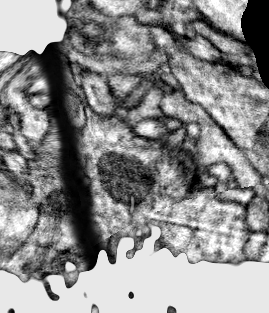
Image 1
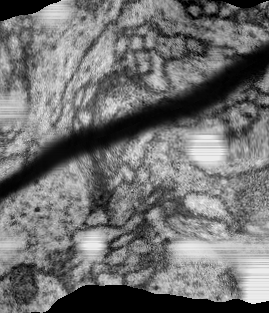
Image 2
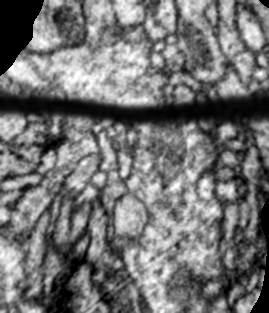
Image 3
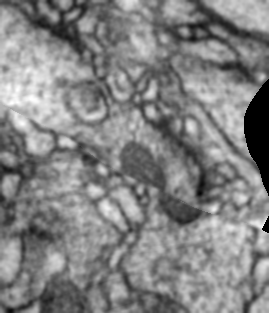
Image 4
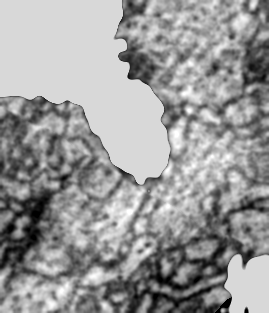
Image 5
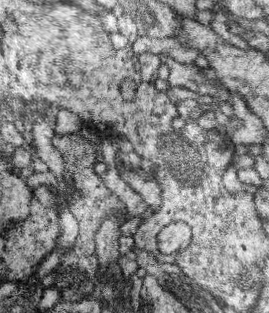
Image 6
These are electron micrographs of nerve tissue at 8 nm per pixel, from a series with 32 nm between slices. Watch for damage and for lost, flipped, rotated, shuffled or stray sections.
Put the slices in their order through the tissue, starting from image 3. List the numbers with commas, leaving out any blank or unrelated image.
3, 6, 2, 1, 4, 5

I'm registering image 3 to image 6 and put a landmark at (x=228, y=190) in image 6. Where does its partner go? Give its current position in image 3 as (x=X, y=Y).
(x=200, y=197)

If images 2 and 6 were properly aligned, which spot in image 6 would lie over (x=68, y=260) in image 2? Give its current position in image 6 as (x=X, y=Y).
(x=7, y=88)

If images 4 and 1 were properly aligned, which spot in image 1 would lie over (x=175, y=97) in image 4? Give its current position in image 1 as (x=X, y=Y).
(x=179, y=107)

